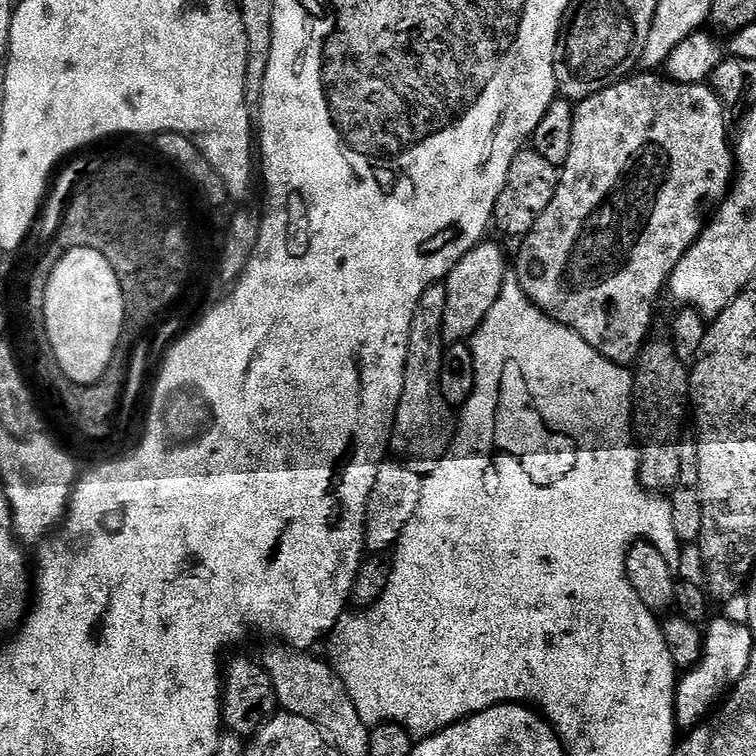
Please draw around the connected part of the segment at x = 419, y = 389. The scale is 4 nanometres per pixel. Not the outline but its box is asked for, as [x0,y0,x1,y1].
[390,283,458,466]

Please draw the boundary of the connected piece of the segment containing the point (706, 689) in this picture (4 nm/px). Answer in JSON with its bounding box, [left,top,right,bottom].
[676,620,754,730]

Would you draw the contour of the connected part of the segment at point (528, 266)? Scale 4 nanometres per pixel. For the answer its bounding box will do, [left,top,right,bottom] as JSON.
[514,74,734,366]

